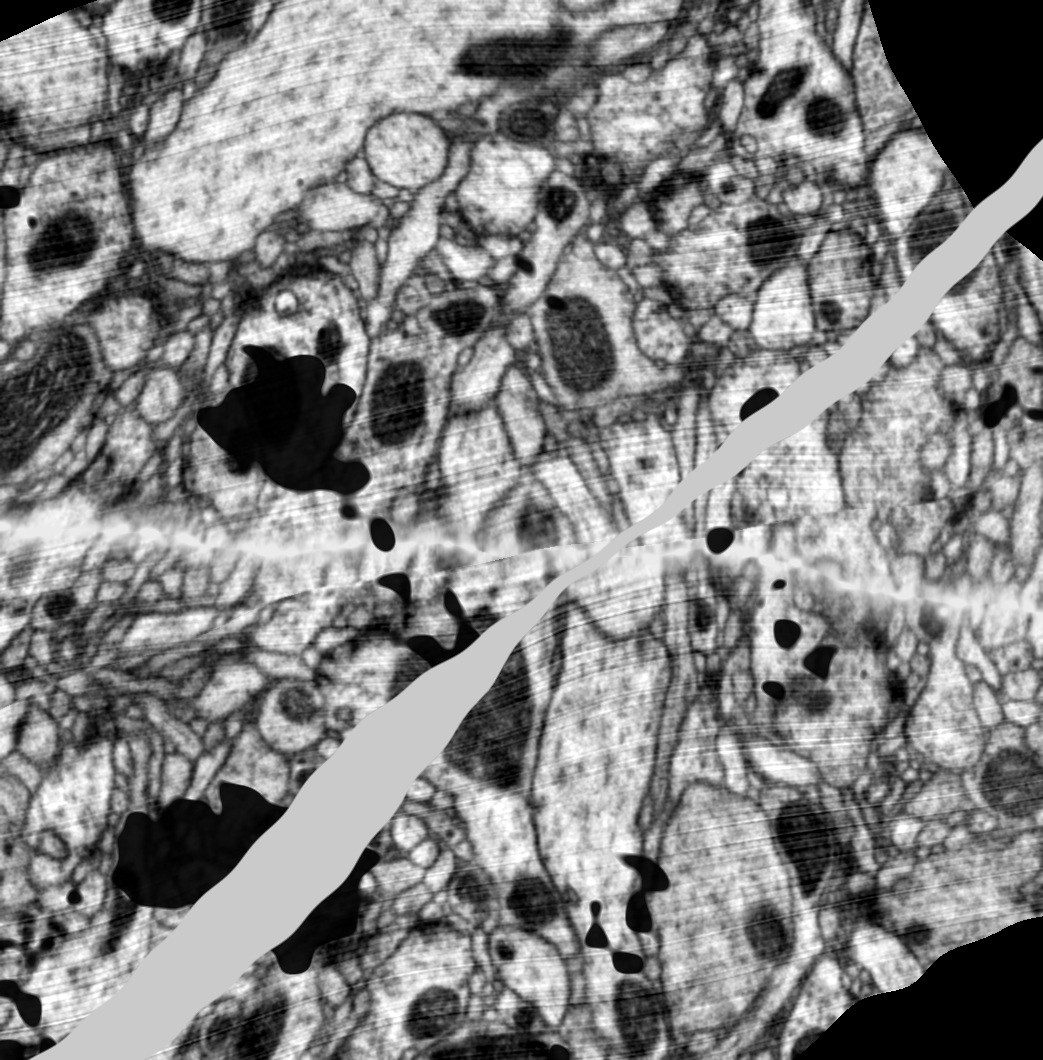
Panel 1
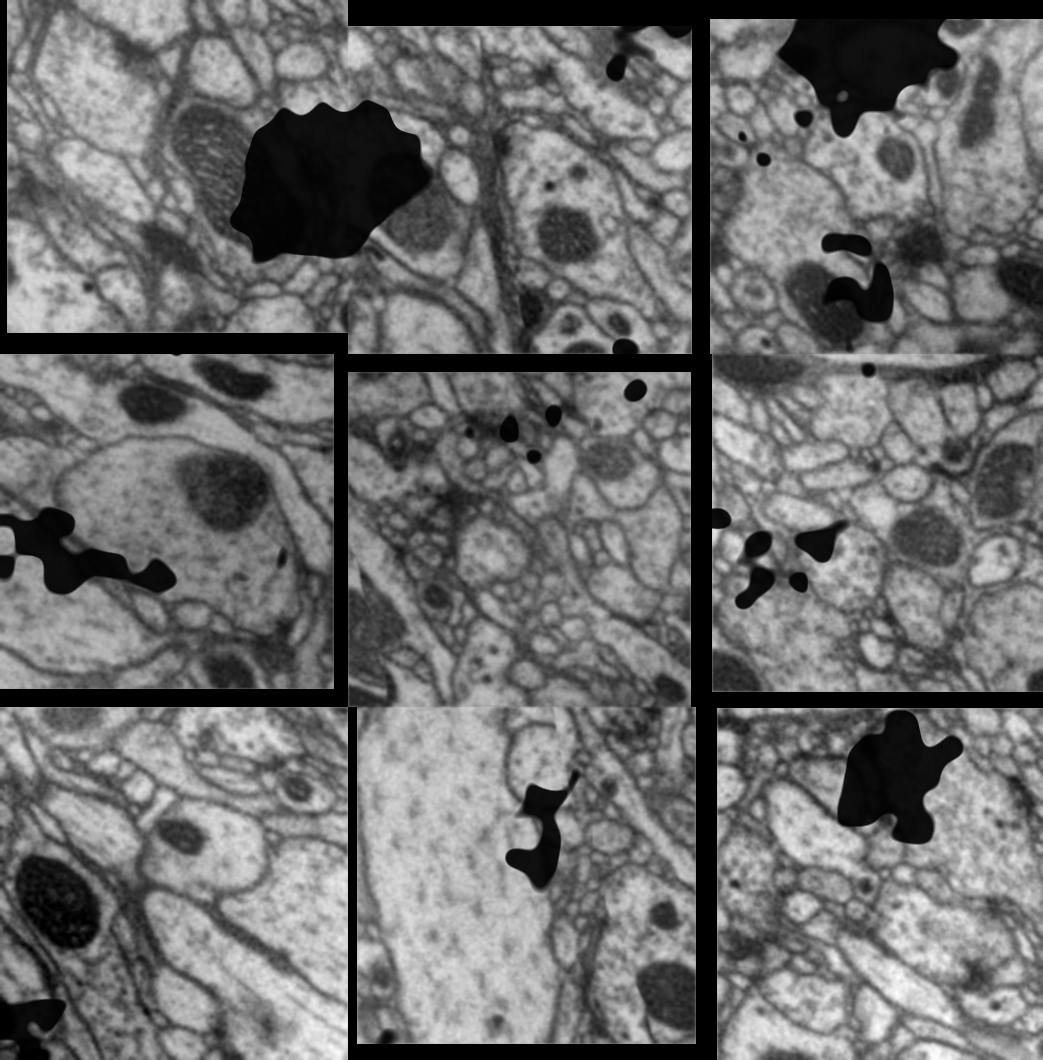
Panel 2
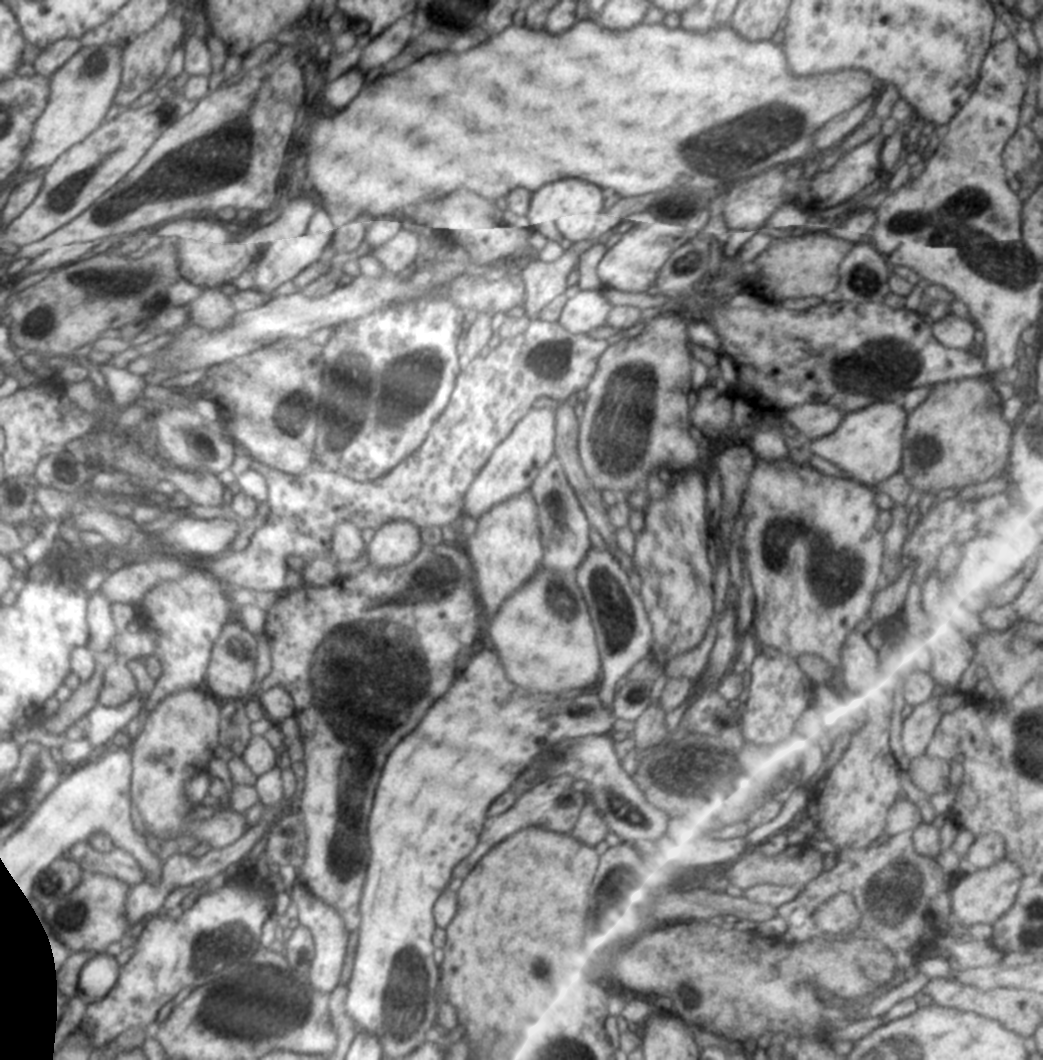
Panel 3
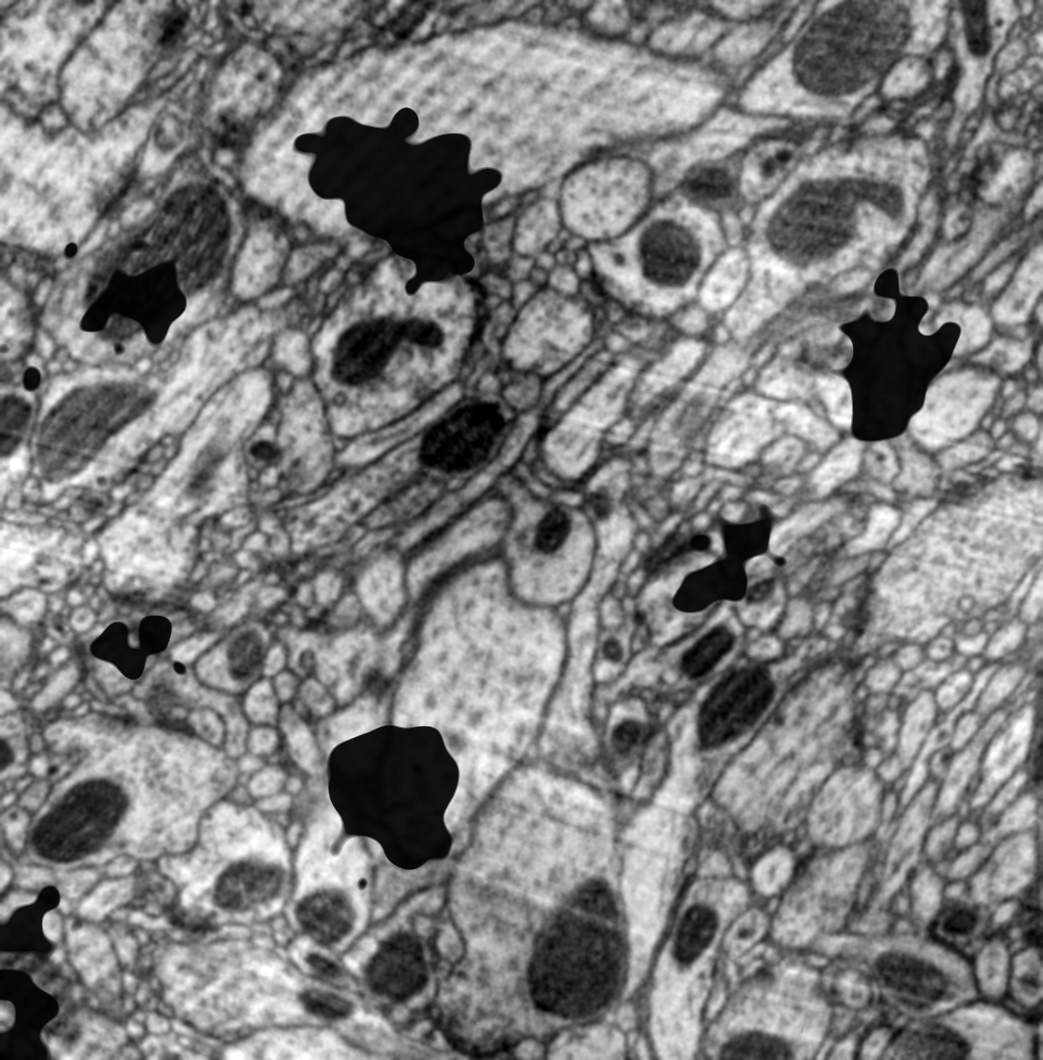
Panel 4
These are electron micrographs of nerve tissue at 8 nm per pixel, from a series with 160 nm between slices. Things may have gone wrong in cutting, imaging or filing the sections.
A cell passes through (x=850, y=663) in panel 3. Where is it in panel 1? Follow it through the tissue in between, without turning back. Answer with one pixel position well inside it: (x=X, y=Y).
(x=909, y=577)

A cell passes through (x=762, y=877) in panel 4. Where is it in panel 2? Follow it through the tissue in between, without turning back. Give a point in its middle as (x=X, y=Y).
(x=880, y=653)

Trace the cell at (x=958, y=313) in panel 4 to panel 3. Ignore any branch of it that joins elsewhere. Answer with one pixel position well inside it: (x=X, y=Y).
(x=957, y=334)

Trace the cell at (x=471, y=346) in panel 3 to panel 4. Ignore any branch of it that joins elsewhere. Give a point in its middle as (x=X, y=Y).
(x=497, y=237)

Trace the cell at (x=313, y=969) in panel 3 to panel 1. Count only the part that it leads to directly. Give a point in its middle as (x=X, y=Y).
(x=530, y=965)

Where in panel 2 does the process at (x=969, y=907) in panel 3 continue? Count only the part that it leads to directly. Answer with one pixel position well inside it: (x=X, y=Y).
(x=915, y=404)

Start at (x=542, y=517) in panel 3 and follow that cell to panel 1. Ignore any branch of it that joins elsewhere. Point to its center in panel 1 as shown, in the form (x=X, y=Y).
(x=519, y=403)

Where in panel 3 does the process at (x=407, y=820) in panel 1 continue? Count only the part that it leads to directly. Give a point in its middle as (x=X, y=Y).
(x=261, y=756)

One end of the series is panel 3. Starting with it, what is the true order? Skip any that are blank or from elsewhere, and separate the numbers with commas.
3, 1, 2, 4

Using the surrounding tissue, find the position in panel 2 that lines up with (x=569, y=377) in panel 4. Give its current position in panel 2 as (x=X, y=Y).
(x=5, y=796)

